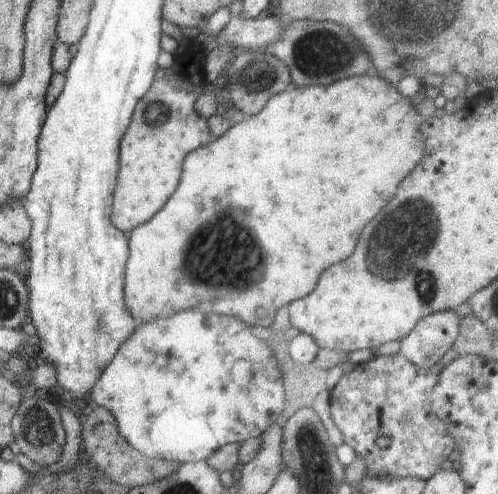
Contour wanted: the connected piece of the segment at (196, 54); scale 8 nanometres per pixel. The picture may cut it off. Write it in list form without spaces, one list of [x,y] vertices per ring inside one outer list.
[[[190,46],[182,54],[174,52],[174,64],[168,68],[158,69],[150,90],[138,100],[134,110],[134,124],[138,126],[140,134],[128,134],[128,128],[120,142],[120,172],[114,189],[114,204],[112,222],[123,233],[130,232],[133,228],[148,222],[161,208],[164,202],[172,196],[176,186],[182,178],[182,160],[188,152],[192,152],[201,146],[206,146],[213,141],[207,119],[196,112],[195,102],[203,93],[205,82],[206,63],[205,52],[200,48]]]

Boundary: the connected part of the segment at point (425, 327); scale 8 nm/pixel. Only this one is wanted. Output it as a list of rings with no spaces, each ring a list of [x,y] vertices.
[[[453,310],[430,313],[400,341],[400,352],[412,364],[434,366],[454,346],[460,330],[460,316]]]

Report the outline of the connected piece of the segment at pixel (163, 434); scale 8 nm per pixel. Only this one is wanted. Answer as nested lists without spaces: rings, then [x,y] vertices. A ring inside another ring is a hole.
[[[198,310],[178,312],[148,324],[138,323],[134,334],[118,348],[94,384],[87,404],[111,410],[118,431],[140,454],[180,464],[205,461],[221,446],[240,445],[245,440],[261,437],[270,426],[283,420],[288,409],[282,376],[270,348],[238,318],[200,314]]]

